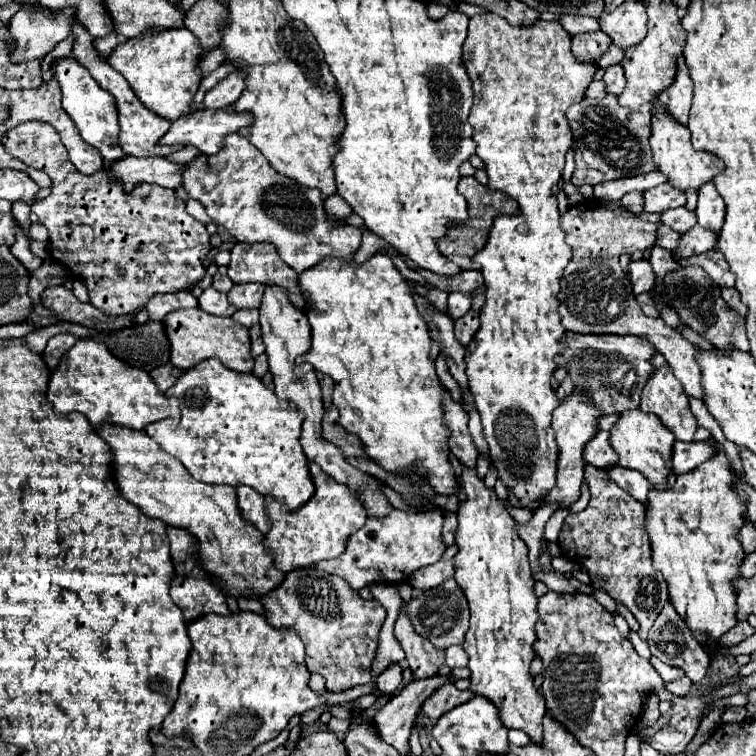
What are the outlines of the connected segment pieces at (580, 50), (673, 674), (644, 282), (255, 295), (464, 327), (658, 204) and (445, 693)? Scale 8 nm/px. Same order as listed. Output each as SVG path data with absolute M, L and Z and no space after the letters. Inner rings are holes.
M595 30L585 34L575 34L571 40L571 50L579 62L595 64L607 52L609 44L611 44L611 38L603 30Z
M655 656L650 658L650 663L657 670L665 683L680 679L685 675L682 669L667 665Z
M647 260L631 262L629 264L629 274L631 274L631 284L633 284L635 296L653 290L653 286L655 286L655 274L653 274L653 268L649 266Z
M235 284L227 292L227 298L237 310L241 310L241 308L259 308L263 290L265 290L263 284Z
M469 310L455 322L455 338L463 346L467 346L467 342L475 336L477 330L479 330L479 312L475 310Z
M661 184L651 190L645 190L643 202L645 202L643 204L645 212L661 212L667 208L685 206L685 194L681 194L681 190L669 186L669 184Z
M453 684L449 686L441 686L435 694L431 694L423 706L421 706L421 712L431 718L431 720L437 720L441 714L449 712L451 708L459 706L461 702L467 702L469 698L473 698L473 692L471 690L457 690Z

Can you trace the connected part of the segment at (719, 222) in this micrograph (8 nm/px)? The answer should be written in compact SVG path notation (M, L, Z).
M709 182L709 186L703 186L699 192L699 204L697 204L697 224L709 230L719 232L725 220L725 204L723 198L717 194L715 186Z

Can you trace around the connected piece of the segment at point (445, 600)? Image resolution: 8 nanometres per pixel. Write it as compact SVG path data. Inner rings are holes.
M445 580L441 586L423 592L421 596L411 598L409 602L409 614L413 618L415 630L423 636L429 638L429 642L441 650L445 650L451 644L463 644L465 630L469 628L469 608L465 602L463 590L457 586L457 582Z

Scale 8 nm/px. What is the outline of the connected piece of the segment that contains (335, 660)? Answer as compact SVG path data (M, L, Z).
M309 568L285 574L277 588L259 594L257 600L269 624L287 626L299 634L305 644L309 672L319 672L331 692L371 682L377 636L385 620L385 608L377 600L363 600L343 578Z

